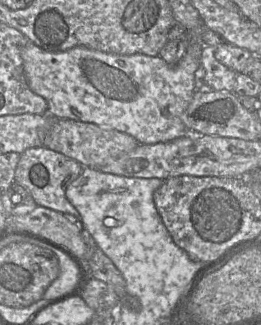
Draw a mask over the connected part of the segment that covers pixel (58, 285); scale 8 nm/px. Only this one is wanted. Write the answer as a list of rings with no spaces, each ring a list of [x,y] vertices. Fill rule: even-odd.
[[[58,249],[51,250],[58,257],[60,273],[46,289],[43,299],[59,301],[81,291],[85,283],[85,274],[74,259]]]

